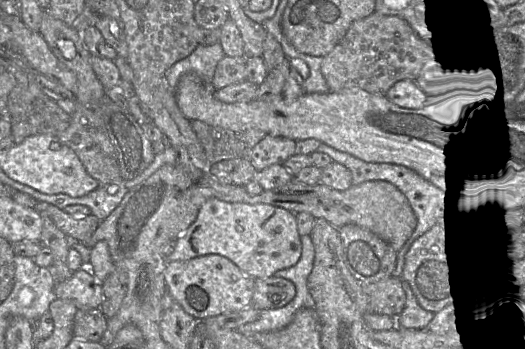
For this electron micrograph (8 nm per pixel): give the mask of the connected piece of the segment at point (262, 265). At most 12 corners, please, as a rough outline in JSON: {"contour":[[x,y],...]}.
{"contour":[[213,197],[168,263],[219,254],[253,278],[297,264],[295,213]]}

